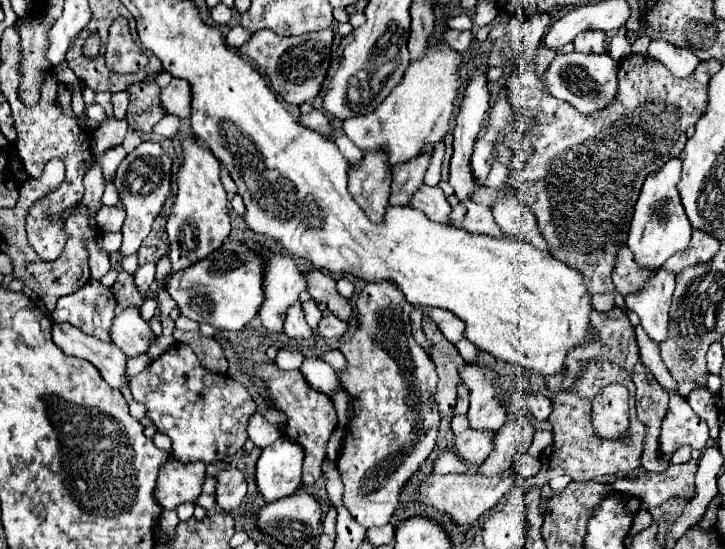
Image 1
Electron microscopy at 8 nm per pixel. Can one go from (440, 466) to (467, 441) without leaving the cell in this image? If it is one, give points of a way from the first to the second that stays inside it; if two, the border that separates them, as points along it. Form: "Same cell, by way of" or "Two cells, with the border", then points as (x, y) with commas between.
Two cells, with the border (450, 450), (450, 452), (453, 453), (453, 455), (456, 455), (462, 462), (465, 462), (470, 467)

